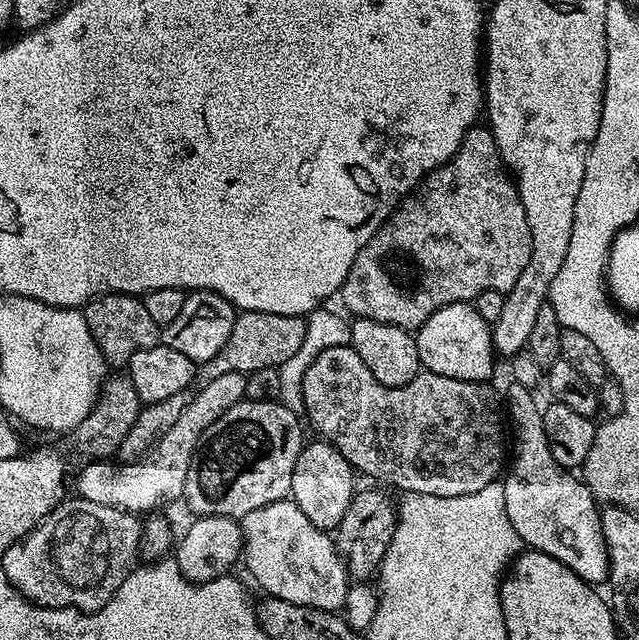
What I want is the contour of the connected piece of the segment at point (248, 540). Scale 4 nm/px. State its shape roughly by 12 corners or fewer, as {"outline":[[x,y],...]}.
{"outline":[[291,498],[242,517],[261,593],[343,609],[350,577]]}

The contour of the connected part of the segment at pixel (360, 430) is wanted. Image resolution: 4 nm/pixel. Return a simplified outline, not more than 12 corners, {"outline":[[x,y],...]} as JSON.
{"outline":[[348,344],[306,420],[361,477],[454,498],[497,483],[506,420],[478,380],[382,386]]}

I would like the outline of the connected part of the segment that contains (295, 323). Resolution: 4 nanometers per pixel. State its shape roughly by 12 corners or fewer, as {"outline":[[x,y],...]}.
{"outline":[[241,311],[195,383],[285,364],[303,316]]}

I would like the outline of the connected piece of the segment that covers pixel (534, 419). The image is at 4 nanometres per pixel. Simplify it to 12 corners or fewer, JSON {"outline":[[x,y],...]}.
{"outline":[[504,404],[508,525],[590,585],[608,579],[598,502],[554,461],[543,409]]}

